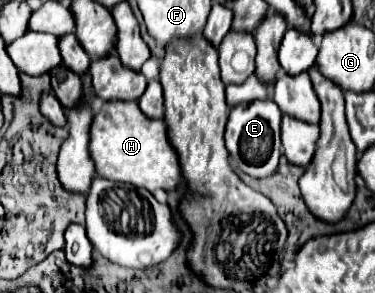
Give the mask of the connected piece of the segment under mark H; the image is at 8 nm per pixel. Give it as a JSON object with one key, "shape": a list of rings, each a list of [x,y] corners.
{"shape":[[[103,102],[101,110],[93,116],[89,130],[89,150],[97,174],[105,180],[125,182],[155,192],[159,188],[173,190],[181,180],[179,158],[167,140],[163,120],[149,120],[137,102]]]}

